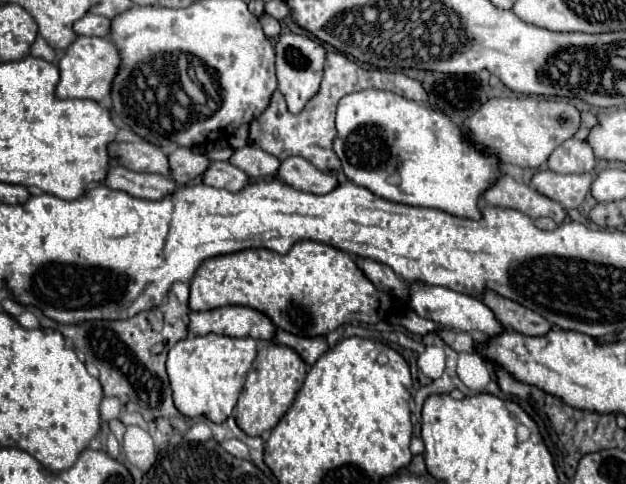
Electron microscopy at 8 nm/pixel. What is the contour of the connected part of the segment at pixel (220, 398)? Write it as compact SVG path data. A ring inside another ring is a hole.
M204 335L204 337L192 337L192 339L182 339L178 341L170 353L168 353L168 361L166 361L166 369L168 369L168 377L170 377L170 387L174 393L174 405L176 409L186 415L186 417L200 417L204 415L206 419L214 421L214 423L222 423L230 417L232 409L236 407L236 399L244 387L246 381L246 373L256 357L258 351L258 343L252 337L226 337L226 335Z

